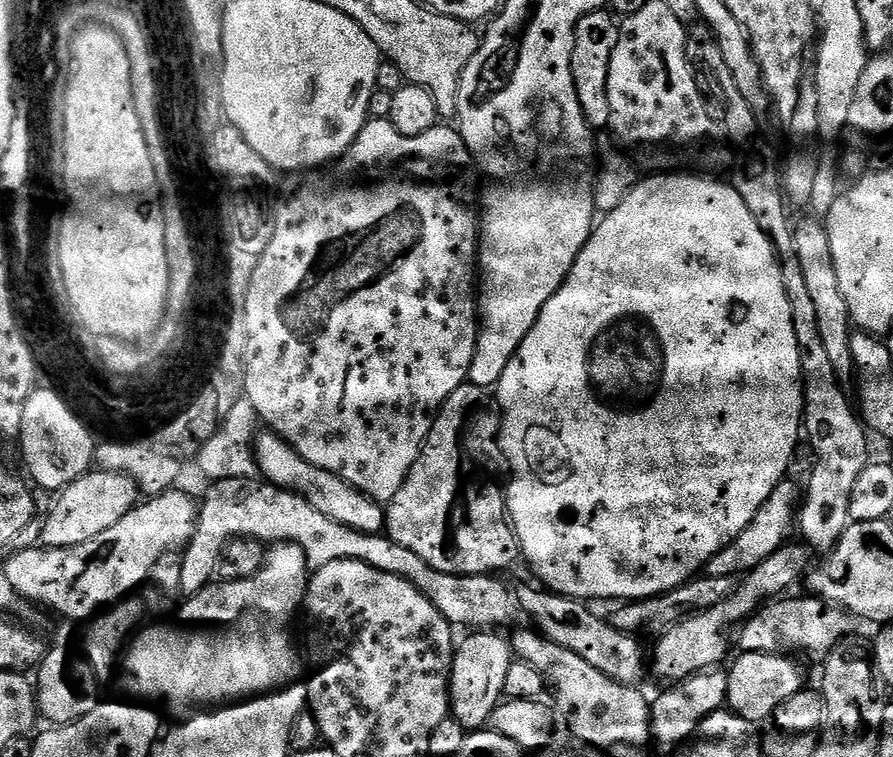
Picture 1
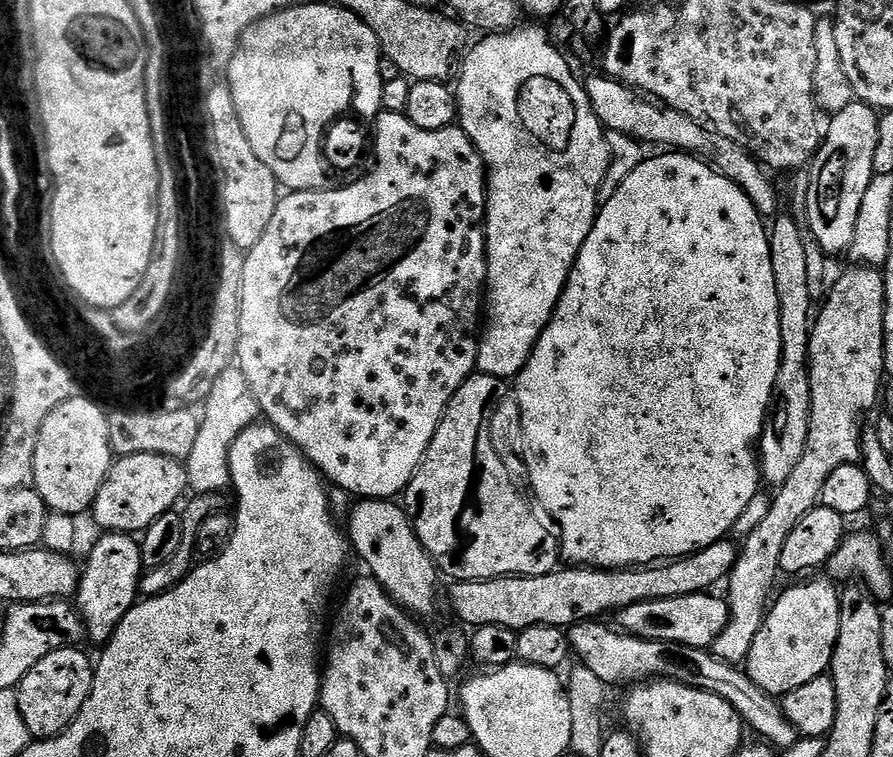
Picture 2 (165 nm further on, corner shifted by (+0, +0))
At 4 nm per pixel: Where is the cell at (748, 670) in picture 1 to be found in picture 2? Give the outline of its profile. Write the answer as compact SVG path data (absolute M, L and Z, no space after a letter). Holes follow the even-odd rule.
M823 579L808 580L786 589L771 601L767 609L746 661L749 678L754 686L762 686L766 694L782 698L790 694L790 690L814 682L814 678L831 669L834 646L840 633L841 593L831 579Z

